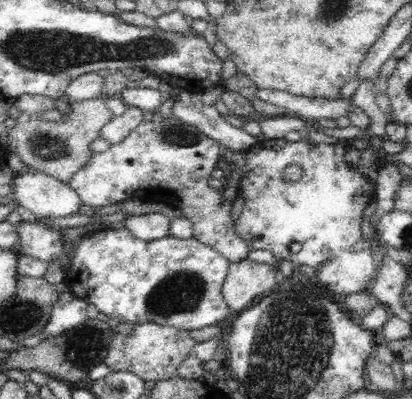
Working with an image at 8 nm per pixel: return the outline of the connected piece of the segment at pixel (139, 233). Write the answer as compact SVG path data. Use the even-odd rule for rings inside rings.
M161 213L127 214L123 219L123 227L143 241L157 241L167 237L171 226L172 220Z

